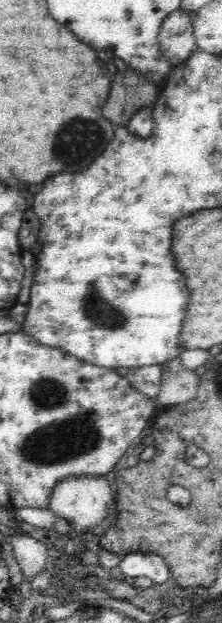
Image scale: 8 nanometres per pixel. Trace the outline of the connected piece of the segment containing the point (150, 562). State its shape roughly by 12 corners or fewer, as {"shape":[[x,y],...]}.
{"shape":[[149,552],[124,555],[127,577],[171,578],[165,560]]}

